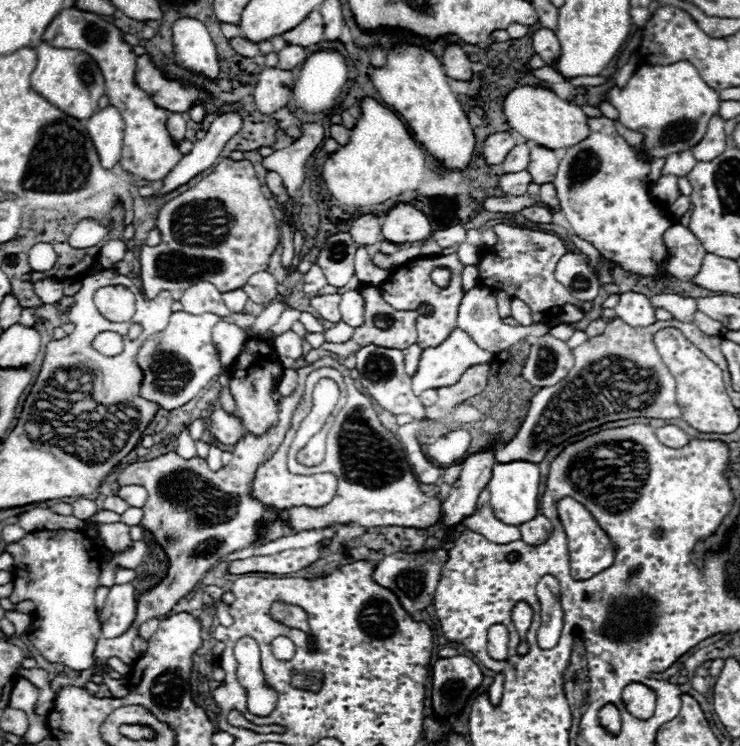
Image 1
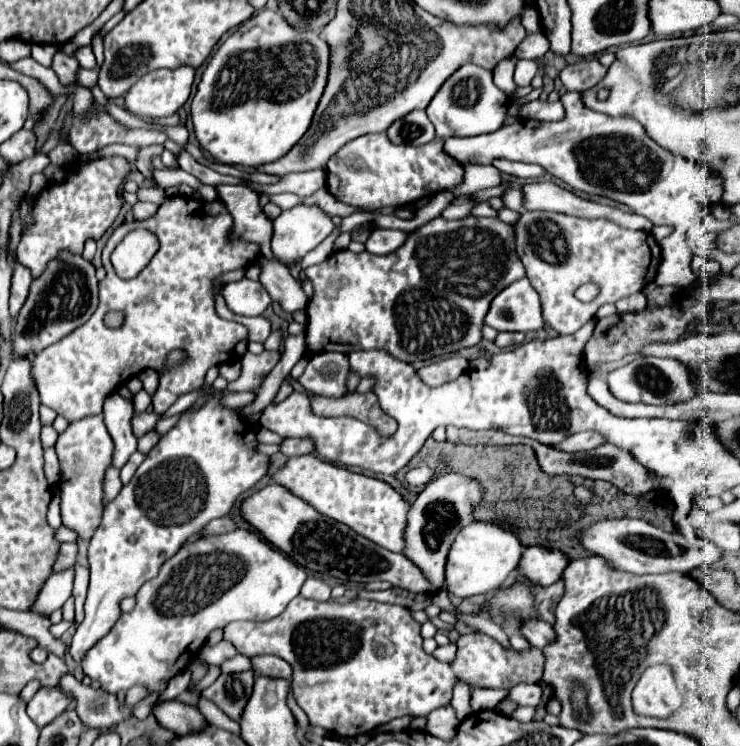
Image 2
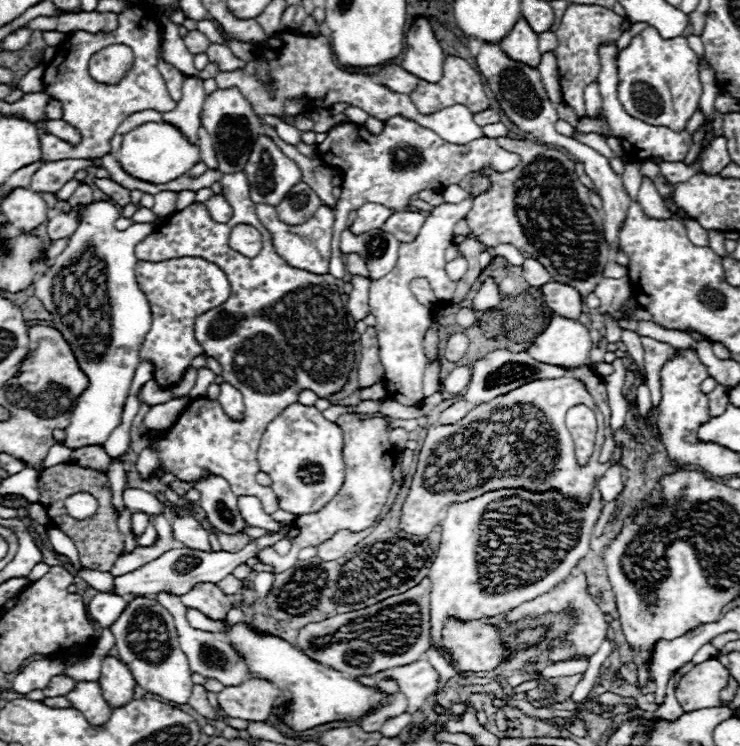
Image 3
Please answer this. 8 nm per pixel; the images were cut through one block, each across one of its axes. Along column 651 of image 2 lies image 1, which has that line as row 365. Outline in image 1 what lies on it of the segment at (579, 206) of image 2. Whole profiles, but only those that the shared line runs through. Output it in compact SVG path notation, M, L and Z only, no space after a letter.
M220 320L212 328L212 340L214 340L214 346L218 350L220 364L224 368L228 368L232 364L232 360L236 358L236 354L240 352L240 346L244 346L244 342L248 340L248 334L240 326Z

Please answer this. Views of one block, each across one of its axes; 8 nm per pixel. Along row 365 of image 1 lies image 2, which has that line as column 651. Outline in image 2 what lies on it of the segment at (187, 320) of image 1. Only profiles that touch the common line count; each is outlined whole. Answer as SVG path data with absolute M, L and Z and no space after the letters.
M566 92L562 96L564 108L566 108L566 118L558 122L538 122L538 120L514 120L510 124L504 124L498 132L492 134L480 134L472 138L448 138L444 140L444 148L452 154L462 164L492 164L498 158L506 160L520 160L520 162L532 162L540 164L568 184L574 190L586 192L586 194L598 194L606 196L610 200L616 200L620 204L626 204L630 210L636 214L650 218L656 218L654 224L670 224L674 226L674 234L668 236L660 242L662 246L662 262L656 272L656 284L676 284L676 286L688 286L694 282L694 274L690 270L690 251L685 243L685 233L692 224L704 218L714 206L722 202L722 176L718 172L708 172L704 170L698 162L686 160L674 152L668 152L660 144L656 144L646 130L632 118L612 118L600 112L590 110L582 102L582 94L578 92Z

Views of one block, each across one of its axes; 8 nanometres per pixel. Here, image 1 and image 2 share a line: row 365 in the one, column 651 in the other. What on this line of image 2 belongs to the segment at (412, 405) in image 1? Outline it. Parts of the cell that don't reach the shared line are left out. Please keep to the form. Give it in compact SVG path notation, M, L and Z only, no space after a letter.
M636 358L630 364L616 368L606 378L610 392L624 402L644 402L644 404L676 404L680 400L690 400L696 394L684 364L670 358Z

